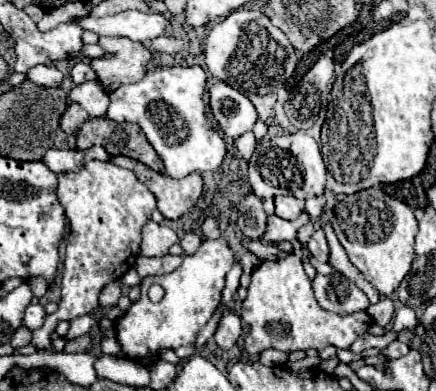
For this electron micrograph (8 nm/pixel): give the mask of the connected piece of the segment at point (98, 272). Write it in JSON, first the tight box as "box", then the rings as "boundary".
{"box":[32,160,156,348],"boundary":[[[92,160],[80,172],[66,172],[58,176],[58,200],[70,220],[70,236],[66,240],[64,274],[62,274],[62,302],[58,312],[50,314],[42,328],[34,330],[32,344],[38,348],[50,346],[50,334],[58,320],[74,320],[90,314],[98,306],[100,290],[128,272],[140,252],[140,232],[150,220],[156,198],[136,178],[132,170],[120,168],[112,162]]]}

